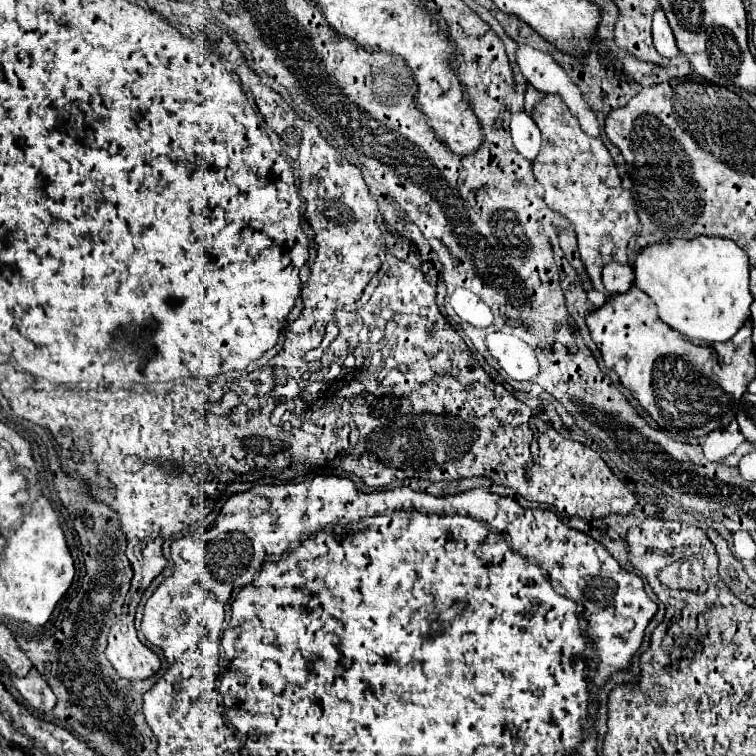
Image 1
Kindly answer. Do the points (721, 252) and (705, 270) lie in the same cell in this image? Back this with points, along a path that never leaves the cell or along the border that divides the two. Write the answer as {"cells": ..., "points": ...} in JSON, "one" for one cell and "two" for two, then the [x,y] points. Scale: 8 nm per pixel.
{"cells":"one","points":[[712,261]]}

